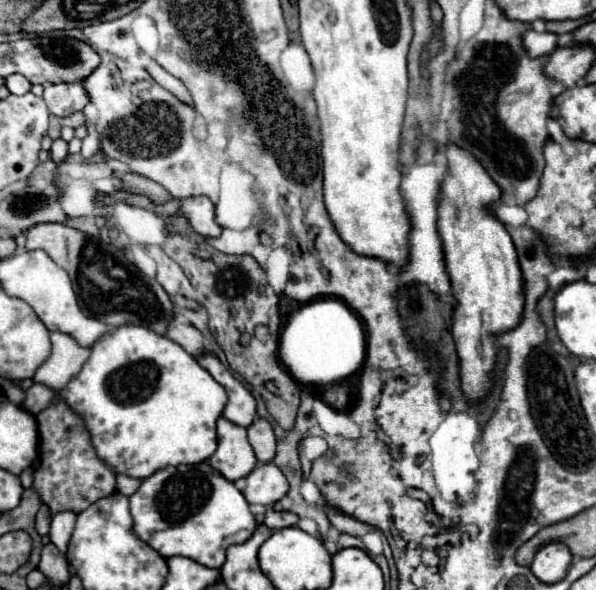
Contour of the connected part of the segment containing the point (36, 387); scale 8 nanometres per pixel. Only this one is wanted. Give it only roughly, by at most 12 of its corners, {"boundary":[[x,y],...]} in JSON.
{"boundary":[[43,384],[25,392],[23,408],[39,414],[57,394]]}

